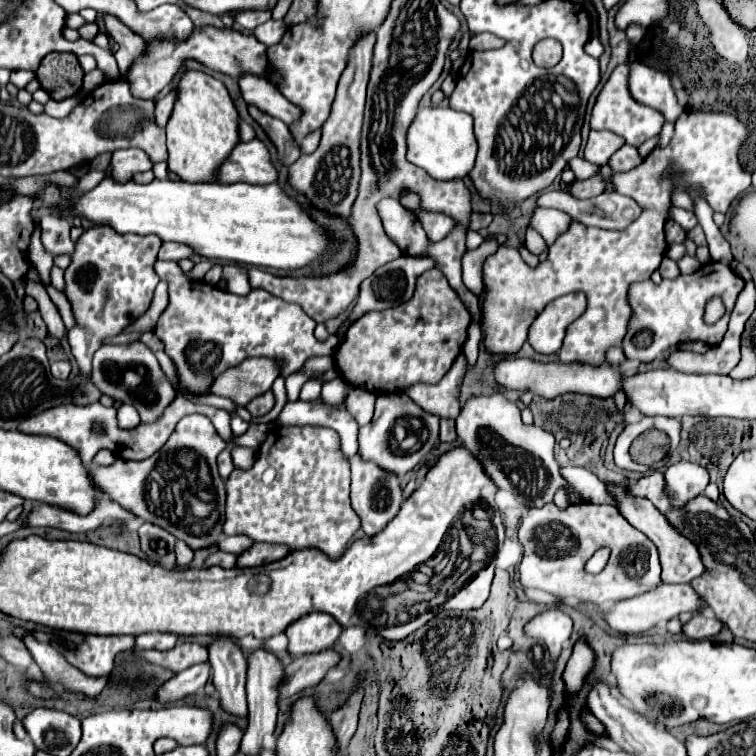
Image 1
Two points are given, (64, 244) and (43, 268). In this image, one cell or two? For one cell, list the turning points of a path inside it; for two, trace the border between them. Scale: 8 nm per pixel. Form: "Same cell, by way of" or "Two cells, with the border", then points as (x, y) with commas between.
Two cells, with the border (40, 209), (39, 221), (41, 227), (41, 241), (44, 244), (46, 251), (49, 251), (53, 256)

